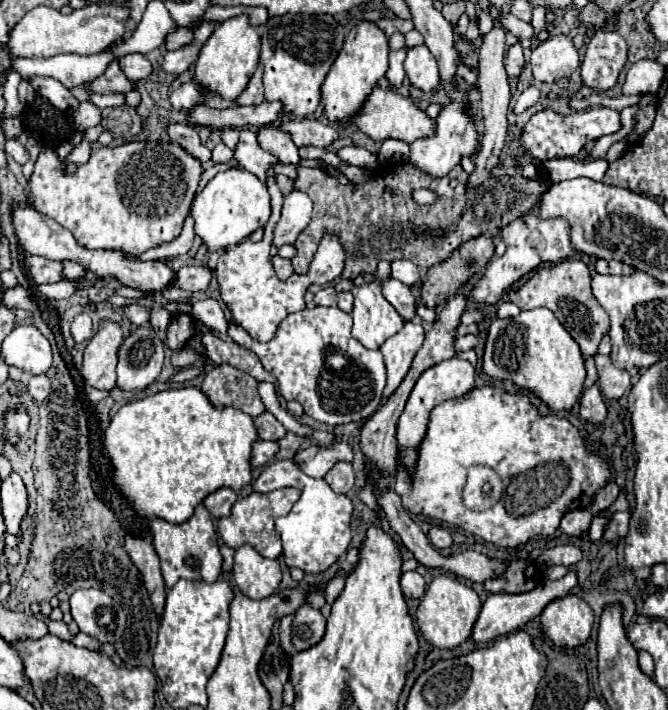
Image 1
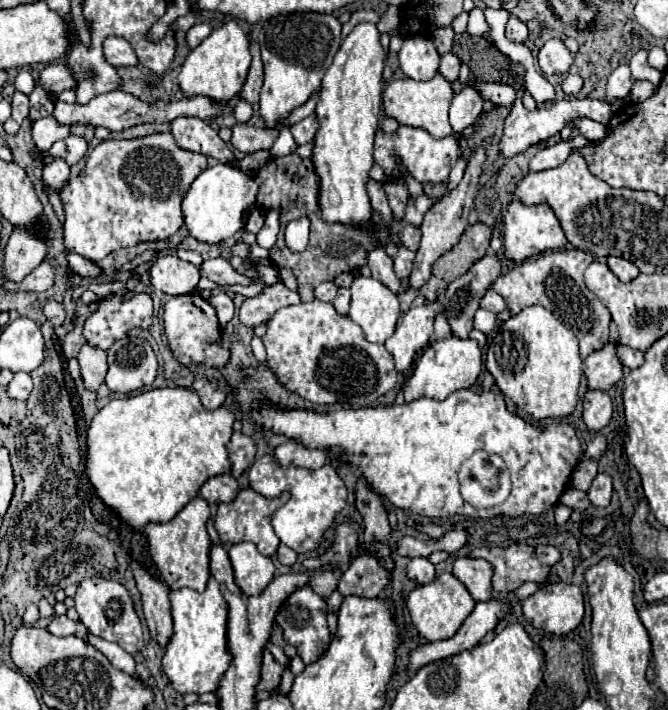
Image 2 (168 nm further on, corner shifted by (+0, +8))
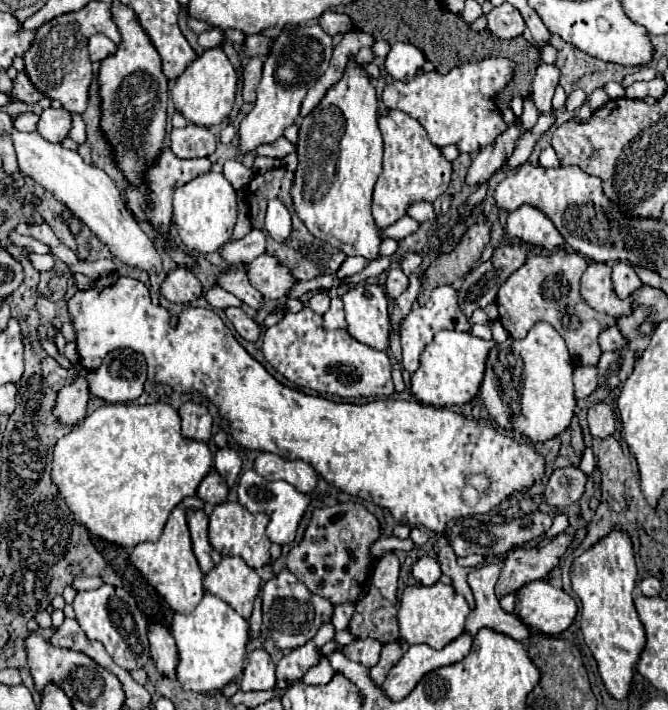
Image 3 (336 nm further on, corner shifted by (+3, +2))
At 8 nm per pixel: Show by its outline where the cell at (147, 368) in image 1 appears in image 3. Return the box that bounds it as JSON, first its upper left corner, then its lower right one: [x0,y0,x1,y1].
[87,350,147,404]

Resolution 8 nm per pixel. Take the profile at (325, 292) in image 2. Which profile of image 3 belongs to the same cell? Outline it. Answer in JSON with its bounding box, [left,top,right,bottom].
[307,292,329,314]

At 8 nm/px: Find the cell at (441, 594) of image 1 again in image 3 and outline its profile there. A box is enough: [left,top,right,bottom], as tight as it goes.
[397,582,469,650]

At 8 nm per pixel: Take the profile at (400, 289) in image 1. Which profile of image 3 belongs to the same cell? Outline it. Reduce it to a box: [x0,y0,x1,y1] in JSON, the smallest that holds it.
[291,62,383,260]

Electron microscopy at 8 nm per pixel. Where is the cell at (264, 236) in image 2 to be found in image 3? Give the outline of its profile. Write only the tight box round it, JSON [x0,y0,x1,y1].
[221,230,265,266]

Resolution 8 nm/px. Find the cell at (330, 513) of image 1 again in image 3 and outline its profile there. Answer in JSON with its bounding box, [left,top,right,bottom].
[237,470,311,544]

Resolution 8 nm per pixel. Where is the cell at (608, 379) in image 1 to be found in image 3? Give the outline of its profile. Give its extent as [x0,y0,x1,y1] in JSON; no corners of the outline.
[573,366,597,398]

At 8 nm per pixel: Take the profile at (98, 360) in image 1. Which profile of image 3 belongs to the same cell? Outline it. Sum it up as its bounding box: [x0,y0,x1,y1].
[53,376,89,426]

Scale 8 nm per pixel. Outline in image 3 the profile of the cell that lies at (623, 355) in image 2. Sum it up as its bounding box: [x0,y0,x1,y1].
[599,326,623,350]

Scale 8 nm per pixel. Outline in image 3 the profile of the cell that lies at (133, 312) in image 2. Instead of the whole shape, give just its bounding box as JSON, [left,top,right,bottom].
[67,272,545,532]

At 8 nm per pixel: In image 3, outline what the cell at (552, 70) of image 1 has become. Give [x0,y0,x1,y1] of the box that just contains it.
[531,62,559,114]

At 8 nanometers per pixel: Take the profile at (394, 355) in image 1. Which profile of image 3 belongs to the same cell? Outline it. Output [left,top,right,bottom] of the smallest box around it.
[401,284,471,374]

